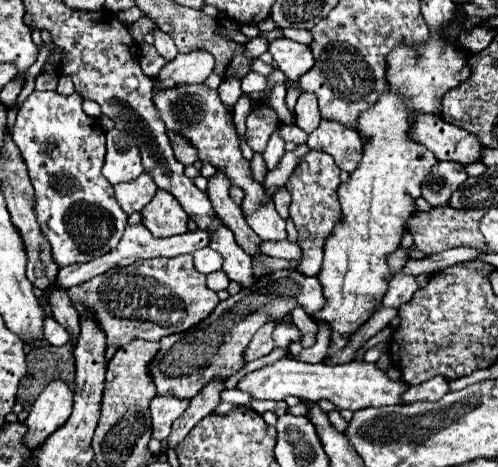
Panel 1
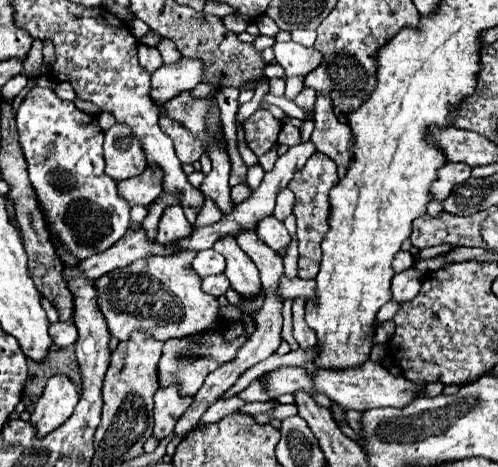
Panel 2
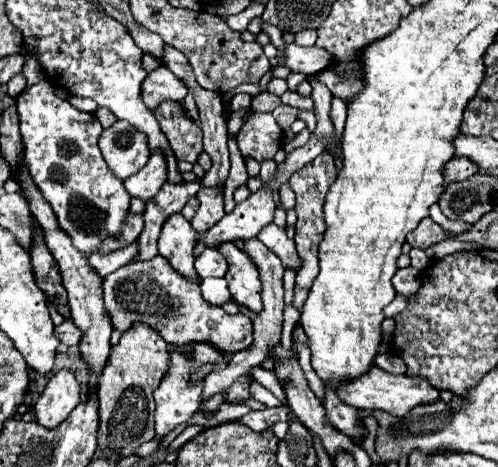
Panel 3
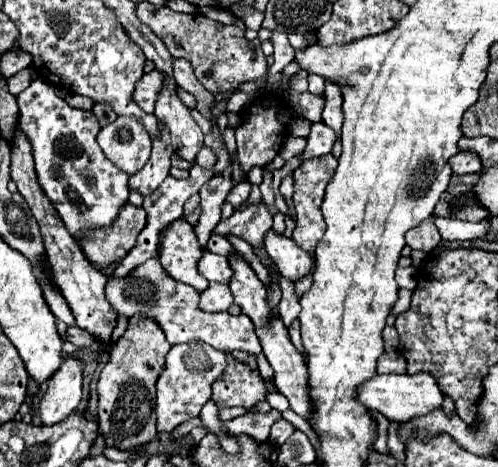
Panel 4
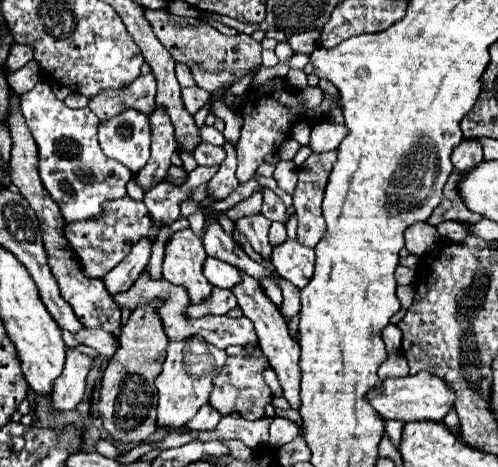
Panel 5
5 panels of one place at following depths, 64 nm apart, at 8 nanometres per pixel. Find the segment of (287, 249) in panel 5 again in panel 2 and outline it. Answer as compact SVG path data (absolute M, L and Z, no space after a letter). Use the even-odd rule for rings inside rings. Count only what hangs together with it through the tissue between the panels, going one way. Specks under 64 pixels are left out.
M266 216L264 220L260 220L260 224L256 224L256 234L272 250L282 250L290 244L290 234L288 234L284 222L276 220L274 216Z

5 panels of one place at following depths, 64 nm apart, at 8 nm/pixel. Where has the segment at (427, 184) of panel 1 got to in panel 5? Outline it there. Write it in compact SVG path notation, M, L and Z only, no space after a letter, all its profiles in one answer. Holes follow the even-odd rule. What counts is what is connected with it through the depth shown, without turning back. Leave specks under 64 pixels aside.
M462 140L460 146L452 152L452 164L458 172L470 172L482 162L482 148L474 140Z

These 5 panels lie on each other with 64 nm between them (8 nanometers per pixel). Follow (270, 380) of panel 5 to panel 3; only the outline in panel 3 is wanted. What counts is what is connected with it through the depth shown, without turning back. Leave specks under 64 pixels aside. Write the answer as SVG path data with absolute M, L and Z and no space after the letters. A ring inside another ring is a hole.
M154 256L152 260L142 260L140 266L132 268L136 262L108 274L102 280L104 306L110 314L112 326L126 332L134 322L146 322L156 330L166 342L212 342L216 348L226 352L238 352L252 344L252 322L248 316L230 316L220 306L206 302L200 294L200 286L186 276L180 276L164 260L164 256ZM152 288L152 290L150 290Z

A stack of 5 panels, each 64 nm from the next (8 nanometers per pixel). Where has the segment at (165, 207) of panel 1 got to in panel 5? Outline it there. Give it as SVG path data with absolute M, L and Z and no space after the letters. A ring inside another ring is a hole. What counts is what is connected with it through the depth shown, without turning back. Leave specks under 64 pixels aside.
M190 228L174 232L166 242L162 276L172 284L184 286L190 292L192 304L204 300L212 290L212 284L202 274L206 256L202 240Z

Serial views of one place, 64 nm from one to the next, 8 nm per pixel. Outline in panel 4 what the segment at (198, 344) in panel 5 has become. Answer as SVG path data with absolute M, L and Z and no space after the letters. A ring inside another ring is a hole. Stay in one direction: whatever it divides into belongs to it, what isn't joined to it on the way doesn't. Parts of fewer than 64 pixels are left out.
M188 342L176 344L170 348L166 356L166 370L160 374L156 382L156 426L158 432L172 432L178 424L194 418L200 414L202 406L212 396L212 382L224 372L226 368L226 354L212 348L210 344ZM206 368L206 370L196 370Z

